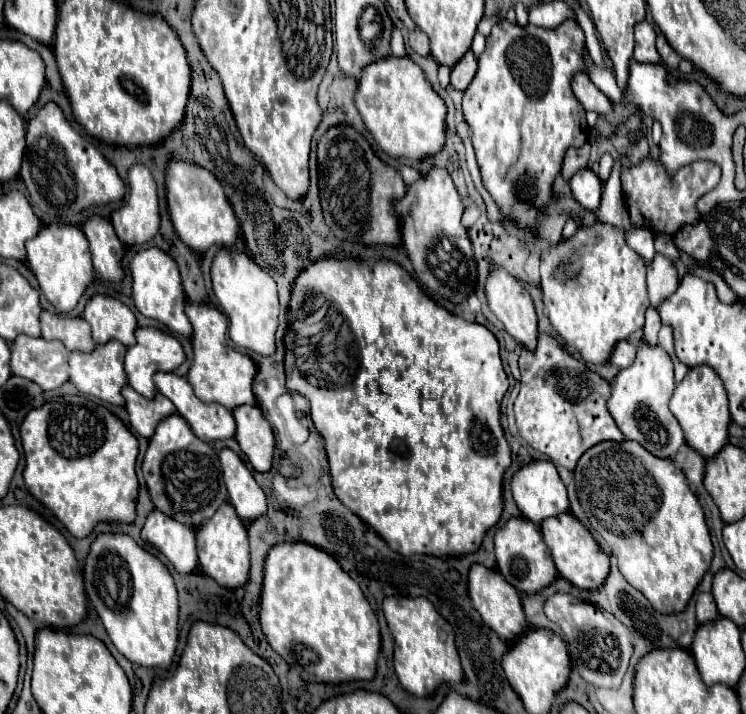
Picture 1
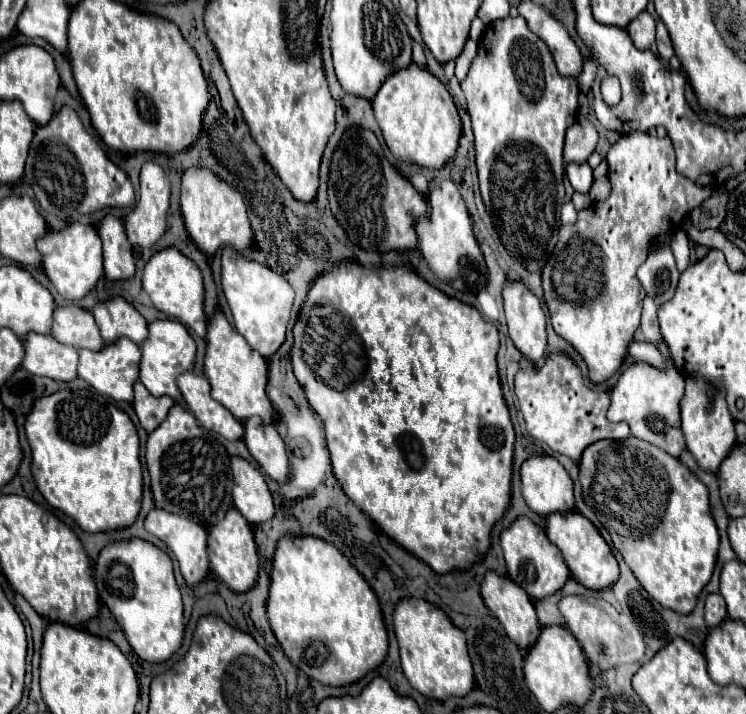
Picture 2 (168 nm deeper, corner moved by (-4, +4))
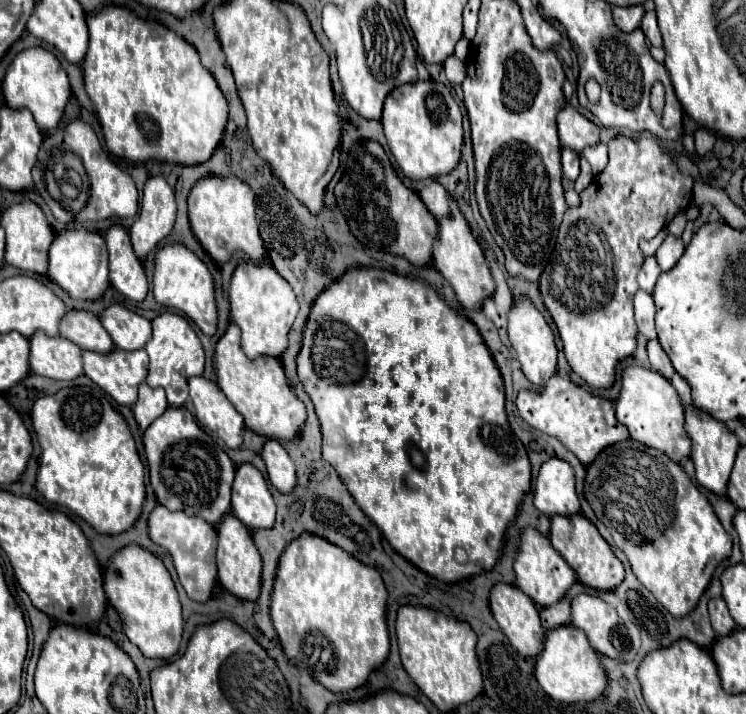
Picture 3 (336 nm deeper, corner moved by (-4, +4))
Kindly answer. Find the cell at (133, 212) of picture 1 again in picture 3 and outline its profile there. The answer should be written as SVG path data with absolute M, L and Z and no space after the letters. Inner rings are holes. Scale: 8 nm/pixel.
M163 175L149 177L143 189L141 213L129 229L131 245L137 257L145 257L155 245L165 239L175 225L175 199Z

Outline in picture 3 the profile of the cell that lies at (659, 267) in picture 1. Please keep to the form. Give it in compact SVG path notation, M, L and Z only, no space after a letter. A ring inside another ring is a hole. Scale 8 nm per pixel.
M647 257L643 261L643 265L641 265L641 269L639 269L639 277L637 277L639 279L639 287L643 291L647 291L647 293L653 293L653 287L657 283L659 275L661 275L661 267L659 267L657 259L655 257Z

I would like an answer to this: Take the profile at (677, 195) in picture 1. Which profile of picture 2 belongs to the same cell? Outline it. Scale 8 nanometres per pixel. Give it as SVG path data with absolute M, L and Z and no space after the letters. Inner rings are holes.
M629 133L629 135L621 135L607 151L607 163L609 163L609 181L611 181L611 193L605 201L597 201L597 203L591 203L591 207L587 209L581 209L579 211L579 217L573 225L563 225L561 231L559 231L559 243L555 245L555 251L551 255L551 263L547 267L543 267L543 293L545 293L545 303L547 303L547 309L549 309L549 317L551 317L551 325L555 329L557 335L561 335L563 339L567 339L575 351L581 355L581 359L585 361L587 369L589 369L589 381L591 383L603 383L607 381L623 363L625 355L627 355L627 347L629 343L633 341L633 333L637 331L639 327L639 319L641 319L641 299L645 297L645 291L641 287L641 283L637 281L637 267L647 259L649 255L649 245L651 245L651 239L653 237L659 237L663 231L669 231L677 225L681 225L681 221L685 219L685 215L691 213L693 207L699 207L707 197L709 197L709 187L701 187L697 183L691 183L691 179L679 175L675 171L675 151L673 151L673 145L669 139L659 139L655 135L649 135L649 133Z

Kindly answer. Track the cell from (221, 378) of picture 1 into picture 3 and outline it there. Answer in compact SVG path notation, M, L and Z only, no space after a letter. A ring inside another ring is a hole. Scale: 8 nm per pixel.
M233 321L215 347L215 373L219 389L243 417L247 429L279 441L289 441L301 431L307 419L305 405L291 393L281 361L275 357L245 357L241 351L241 329Z

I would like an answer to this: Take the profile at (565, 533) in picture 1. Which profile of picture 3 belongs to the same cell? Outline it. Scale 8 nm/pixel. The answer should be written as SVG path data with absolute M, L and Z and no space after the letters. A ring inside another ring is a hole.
M581 513L551 517L549 539L553 547L561 553L561 557L567 561L567 565L575 571L577 579L583 585L599 589L599 591L609 591L609 589L615 589L623 581L625 571L623 571L621 561L615 557L609 543L601 537L599 529L589 519L585 519Z

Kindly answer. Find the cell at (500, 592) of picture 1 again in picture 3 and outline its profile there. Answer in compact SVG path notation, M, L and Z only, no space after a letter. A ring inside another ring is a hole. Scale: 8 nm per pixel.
M497 583L497 585L493 585L493 589L489 593L489 605L491 605L495 621L499 623L501 631L507 635L511 645L517 649L517 653L521 657L537 657L541 653L541 647L543 647L545 631L541 627L539 611L533 605L533 601L523 591L519 591L515 585Z

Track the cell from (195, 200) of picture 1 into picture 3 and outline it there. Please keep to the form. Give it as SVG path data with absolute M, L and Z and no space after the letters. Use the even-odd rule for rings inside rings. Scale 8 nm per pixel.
M211 175L211 177L199 179L195 187L191 189L187 203L189 203L191 231L213 261L223 265L229 259L229 255L237 249L245 251L251 261L259 261L263 257L265 247L259 237L253 191L239 177L235 175L213 177Z

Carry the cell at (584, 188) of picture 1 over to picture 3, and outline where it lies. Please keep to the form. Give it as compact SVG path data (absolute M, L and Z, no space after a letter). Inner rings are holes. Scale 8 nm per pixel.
M563 149L561 153L561 163L563 163L563 175L575 183L577 177L579 177L579 153L575 151L569 151L569 149Z

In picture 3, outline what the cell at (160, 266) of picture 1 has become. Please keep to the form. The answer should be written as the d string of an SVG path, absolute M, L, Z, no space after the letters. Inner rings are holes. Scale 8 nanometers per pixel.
M181 243L165 245L155 255L153 269L153 295L163 307L177 309L185 313L205 335L215 335L217 331L217 307L213 295L213 277L205 263Z

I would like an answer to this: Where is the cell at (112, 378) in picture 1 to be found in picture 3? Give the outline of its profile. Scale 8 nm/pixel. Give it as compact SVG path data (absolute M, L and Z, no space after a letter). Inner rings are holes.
M143 349L111 353L83 351L85 375L107 391L119 405L133 405L137 401L137 387L147 377L149 357Z

